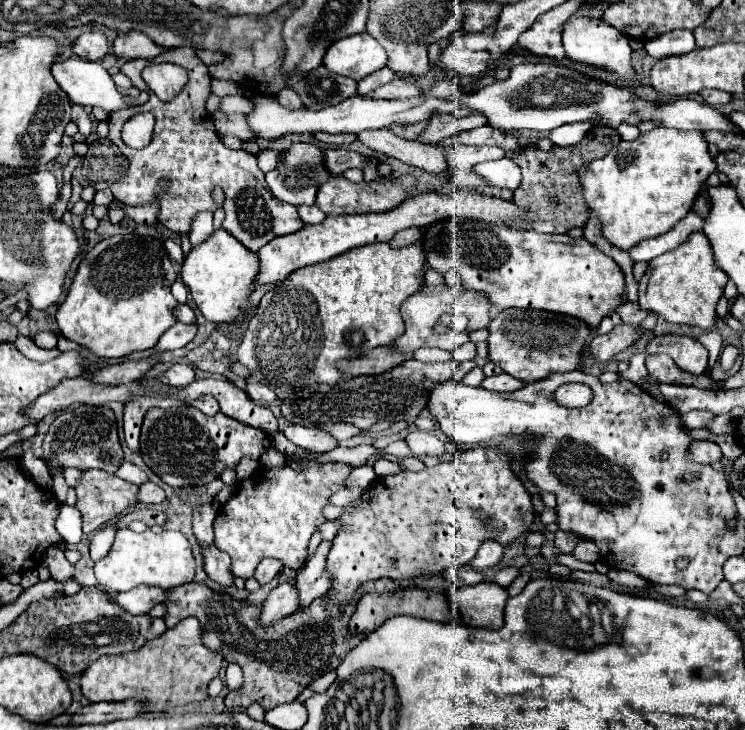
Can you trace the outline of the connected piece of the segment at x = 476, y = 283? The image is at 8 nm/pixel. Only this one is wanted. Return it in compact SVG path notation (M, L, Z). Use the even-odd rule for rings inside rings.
M444 218L422 230L420 246L430 268L442 276L450 268L458 270L462 286L484 296L498 310L546 310L576 316L598 328L602 318L620 304L624 290L624 276L616 262L588 240L572 240L568 234L540 234L480 220Z

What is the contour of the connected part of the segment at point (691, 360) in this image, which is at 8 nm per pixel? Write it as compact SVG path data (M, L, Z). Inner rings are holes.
M668 334L656 336L646 346L648 354L668 354L682 370L692 374L704 374L708 366L708 350L694 338Z

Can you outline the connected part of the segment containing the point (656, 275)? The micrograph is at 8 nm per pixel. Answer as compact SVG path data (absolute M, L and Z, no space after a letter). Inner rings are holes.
M692 232L684 244L648 262L646 276L640 280L640 292L644 300L638 300L640 308L652 310L672 324L690 324L700 328L712 328L716 322L716 302L724 292L728 278L716 264L712 264L712 250L702 232Z

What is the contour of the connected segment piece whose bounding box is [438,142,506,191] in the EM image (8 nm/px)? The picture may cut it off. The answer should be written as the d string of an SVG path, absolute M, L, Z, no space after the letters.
M438 144L446 156L448 172L452 176L452 184L460 190L478 190L486 184L472 174L472 166L484 160L498 160L506 156L506 152L498 146L489 146L489 149L476 146L442 146Z

